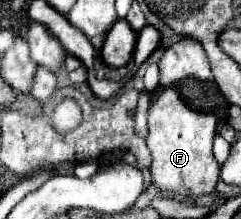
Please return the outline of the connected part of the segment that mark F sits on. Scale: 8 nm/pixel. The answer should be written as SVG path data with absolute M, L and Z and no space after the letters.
M161 87L155 95L155 101L149 107L147 115L147 147L151 151L153 163L151 163L151 177L153 183L167 195L179 195L179 197L199 197L203 193L215 193L215 185L219 179L219 163L213 157L213 139L218 130L218 120L212 113L203 113L189 109L185 101L179 97L175 87Z

